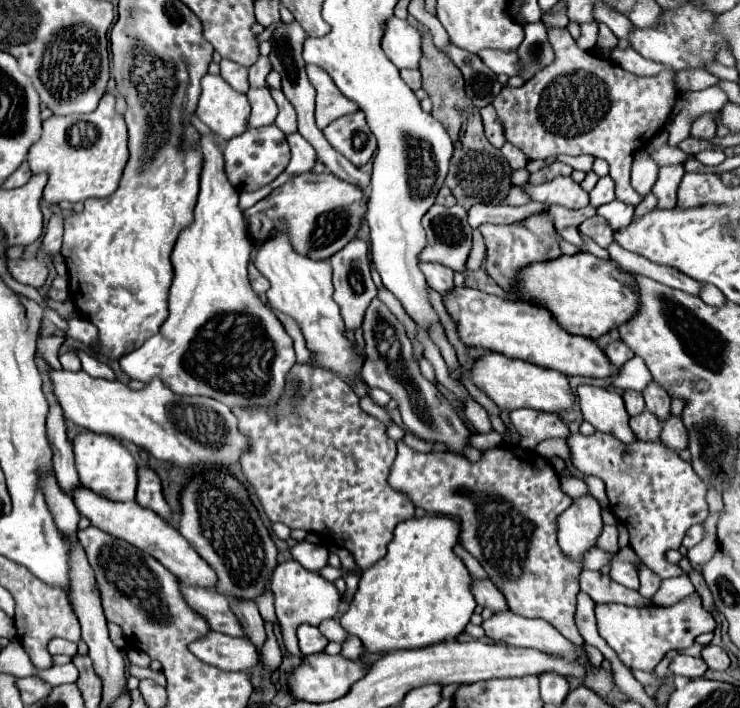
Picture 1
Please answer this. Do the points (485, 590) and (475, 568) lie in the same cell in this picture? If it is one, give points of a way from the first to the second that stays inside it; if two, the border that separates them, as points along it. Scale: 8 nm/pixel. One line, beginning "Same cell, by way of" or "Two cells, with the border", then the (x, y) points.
Two cells, with the border (472, 577), (476, 578), (477, 580), (486, 580), (486, 578), (488, 578)

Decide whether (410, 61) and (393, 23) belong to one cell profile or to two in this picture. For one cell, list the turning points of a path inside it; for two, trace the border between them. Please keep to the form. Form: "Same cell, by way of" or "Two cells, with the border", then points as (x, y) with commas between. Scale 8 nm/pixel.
Same cell, by way of (402, 42)

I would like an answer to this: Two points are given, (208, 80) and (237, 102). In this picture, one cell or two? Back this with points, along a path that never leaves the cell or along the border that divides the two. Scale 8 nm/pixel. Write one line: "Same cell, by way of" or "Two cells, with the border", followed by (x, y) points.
Same cell, by way of (225, 90)

